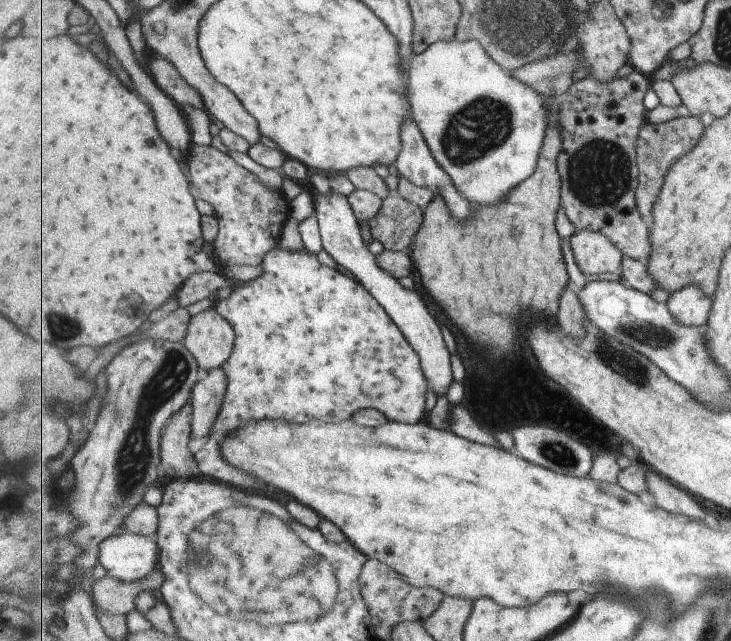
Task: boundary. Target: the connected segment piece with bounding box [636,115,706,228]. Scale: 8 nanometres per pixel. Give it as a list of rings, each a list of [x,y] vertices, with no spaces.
[[[697,116],[679,117],[663,125],[654,125],[647,122],[641,132],[637,134],[638,162],[641,164],[640,185],[636,194],[636,201],[639,203],[639,210],[646,220],[649,228],[654,219],[654,204],[658,201],[666,181],[666,174],[670,168],[691,152],[702,140],[706,127],[699,122]]]

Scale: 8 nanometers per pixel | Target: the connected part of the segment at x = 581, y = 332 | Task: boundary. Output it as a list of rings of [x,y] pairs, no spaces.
[[[566,289],[560,300],[560,311],[558,312],[557,324],[559,324],[568,335],[582,338],[586,334],[586,311],[584,310],[578,294],[573,294]]]

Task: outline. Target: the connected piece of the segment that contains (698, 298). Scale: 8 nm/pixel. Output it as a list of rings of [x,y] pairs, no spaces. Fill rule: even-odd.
[[[691,284],[669,296],[667,306],[679,323],[686,327],[703,327],[707,324],[714,304],[698,284]]]

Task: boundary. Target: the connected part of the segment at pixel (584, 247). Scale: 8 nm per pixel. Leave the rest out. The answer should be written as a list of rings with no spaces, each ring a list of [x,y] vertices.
[[[577,231],[569,241],[577,263],[576,270],[589,274],[621,275],[624,256],[622,250],[600,232]]]

